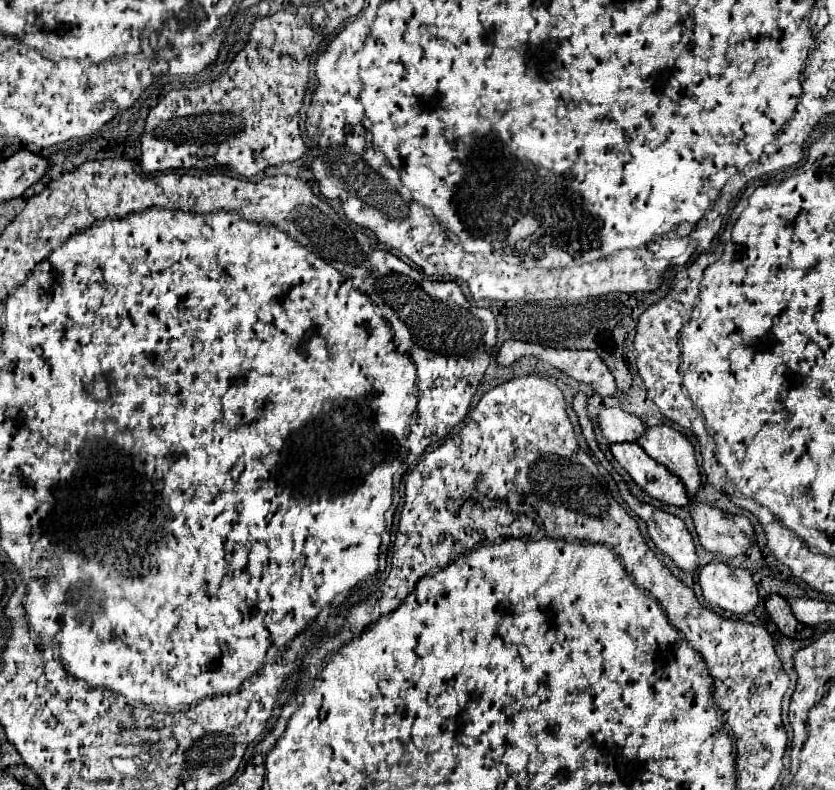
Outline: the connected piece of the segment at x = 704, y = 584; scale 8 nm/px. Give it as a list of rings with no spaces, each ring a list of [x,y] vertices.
[[[713,561],[699,571],[699,585],[707,603],[737,615],[753,611],[759,601],[757,585],[753,583],[751,573],[719,561]]]

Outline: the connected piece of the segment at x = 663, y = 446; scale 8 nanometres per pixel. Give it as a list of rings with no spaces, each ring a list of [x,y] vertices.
[[[667,425],[647,427],[645,435],[637,439],[637,445],[673,475],[677,475],[689,493],[697,493],[701,487],[701,475],[695,461],[695,451],[689,439]]]

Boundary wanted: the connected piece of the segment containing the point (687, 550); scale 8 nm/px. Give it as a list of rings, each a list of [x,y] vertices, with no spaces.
[[[611,469],[611,475],[615,477],[617,485],[619,485],[619,491],[621,491],[621,497],[623,501],[631,507],[631,511],[645,521],[647,525],[647,533],[649,537],[653,539],[655,547],[669,555],[673,559],[673,563],[683,569],[683,571],[695,571],[697,569],[697,553],[695,553],[695,543],[693,543],[693,537],[691,533],[687,531],[685,523],[667,513],[667,511],[661,511],[649,503],[643,503],[639,501],[627,487],[627,483],[621,479],[621,475],[617,475],[613,469]]]

